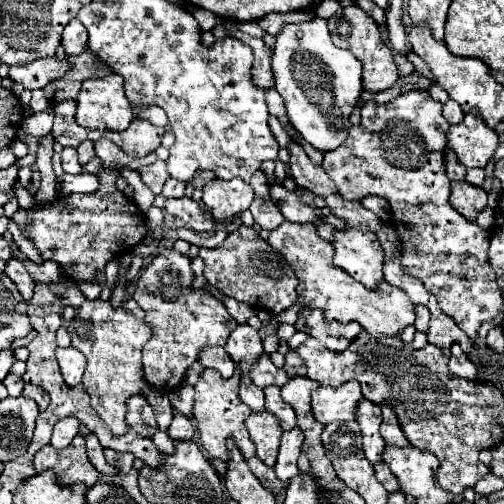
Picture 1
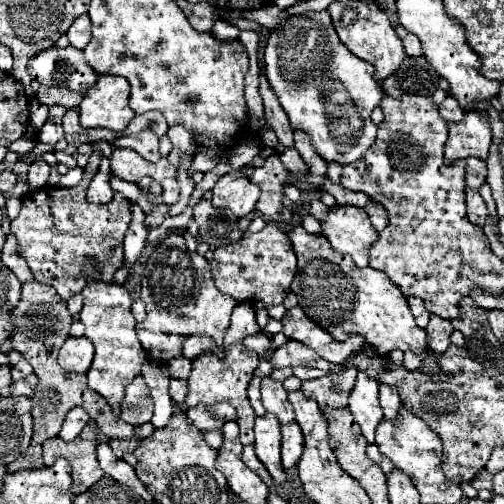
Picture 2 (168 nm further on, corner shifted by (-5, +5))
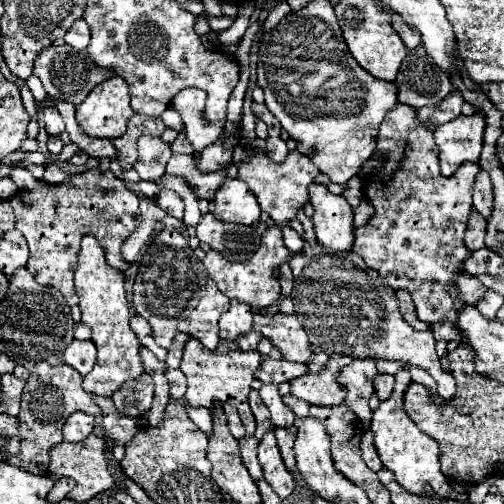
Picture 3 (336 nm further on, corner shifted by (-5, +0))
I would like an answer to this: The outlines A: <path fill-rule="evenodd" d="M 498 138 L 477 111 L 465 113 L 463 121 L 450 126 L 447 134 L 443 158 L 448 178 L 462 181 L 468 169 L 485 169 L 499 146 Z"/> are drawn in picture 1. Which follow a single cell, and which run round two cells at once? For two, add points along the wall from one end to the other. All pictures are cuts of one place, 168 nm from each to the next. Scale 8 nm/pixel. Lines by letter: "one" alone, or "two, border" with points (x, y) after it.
A: two, border (447, 146), (455, 153), (457, 159), (468, 168)

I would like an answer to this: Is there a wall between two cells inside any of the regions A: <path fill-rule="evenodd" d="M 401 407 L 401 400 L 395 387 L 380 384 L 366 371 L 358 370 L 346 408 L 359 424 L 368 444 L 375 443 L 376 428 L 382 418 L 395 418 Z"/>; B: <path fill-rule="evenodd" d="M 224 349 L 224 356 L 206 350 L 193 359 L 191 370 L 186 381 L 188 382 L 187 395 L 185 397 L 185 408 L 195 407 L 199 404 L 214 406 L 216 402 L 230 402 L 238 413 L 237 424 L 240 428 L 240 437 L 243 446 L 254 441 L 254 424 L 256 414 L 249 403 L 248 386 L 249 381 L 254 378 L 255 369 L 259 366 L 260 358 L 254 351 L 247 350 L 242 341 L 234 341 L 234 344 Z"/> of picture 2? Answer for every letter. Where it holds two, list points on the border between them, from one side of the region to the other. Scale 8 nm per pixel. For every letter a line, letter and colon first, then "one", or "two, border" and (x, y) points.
A: two, border (379, 383), (377, 391), (378, 402), (384, 416)
B: one

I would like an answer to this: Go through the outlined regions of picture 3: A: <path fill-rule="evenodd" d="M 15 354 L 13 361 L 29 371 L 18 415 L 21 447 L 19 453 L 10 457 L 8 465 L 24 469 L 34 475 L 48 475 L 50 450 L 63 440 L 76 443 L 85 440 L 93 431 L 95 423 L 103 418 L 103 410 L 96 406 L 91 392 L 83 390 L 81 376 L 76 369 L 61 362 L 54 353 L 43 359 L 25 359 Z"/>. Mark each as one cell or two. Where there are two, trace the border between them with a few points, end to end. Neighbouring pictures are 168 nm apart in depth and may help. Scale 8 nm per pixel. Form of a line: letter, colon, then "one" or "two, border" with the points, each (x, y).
A: two, border (98, 419), (80, 410), (72, 412), (62, 426), (61, 432), (64, 439)

